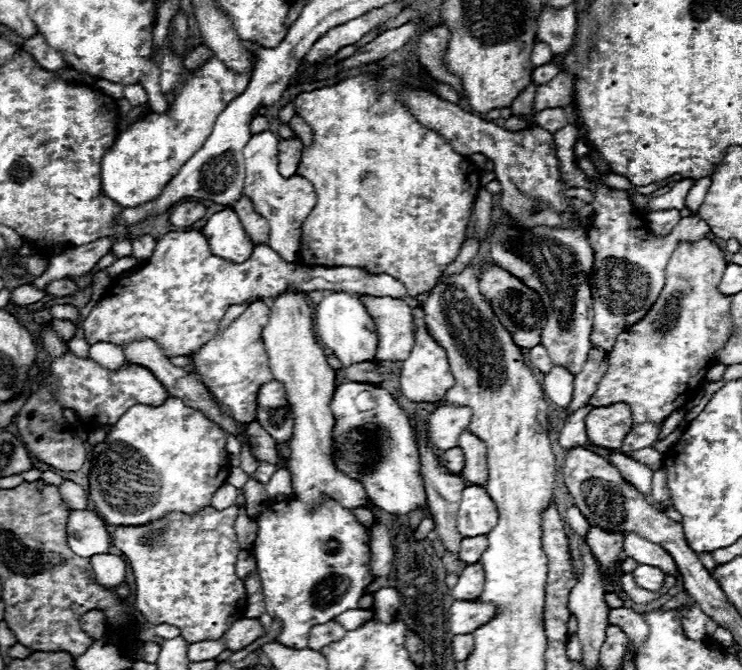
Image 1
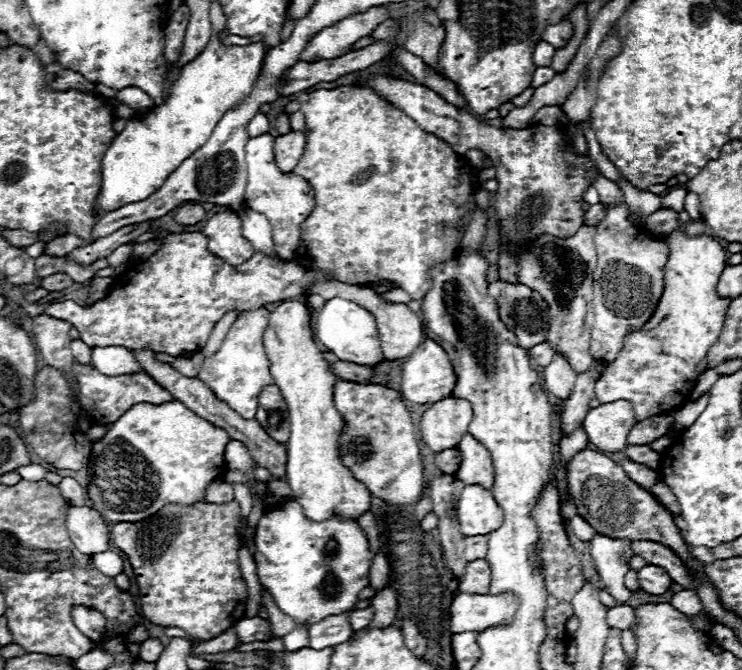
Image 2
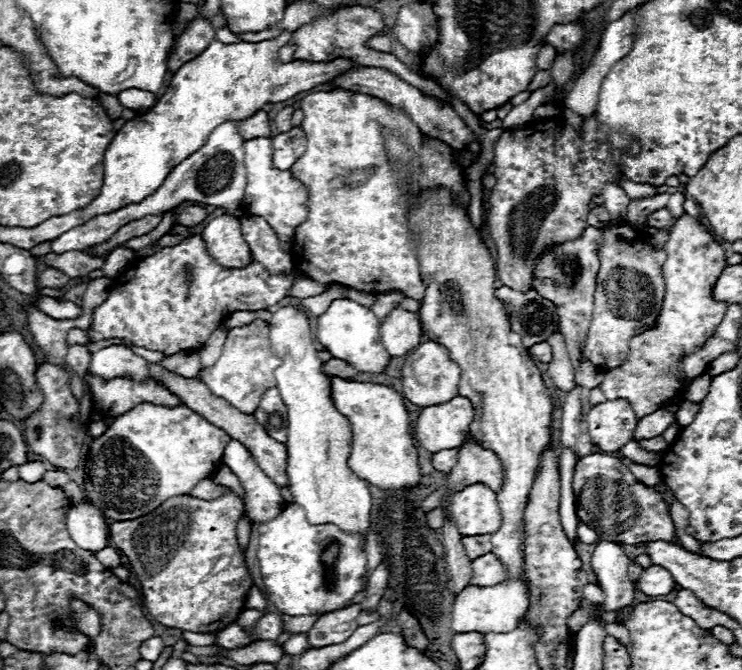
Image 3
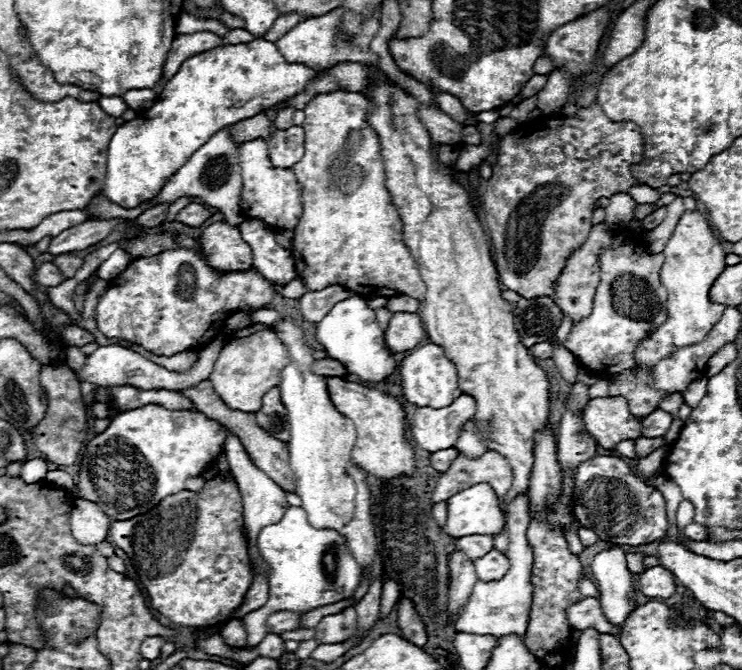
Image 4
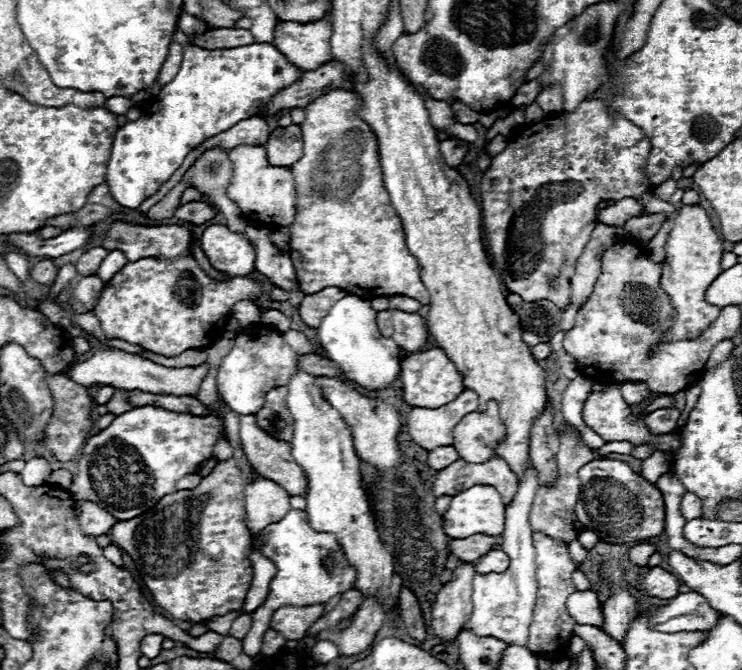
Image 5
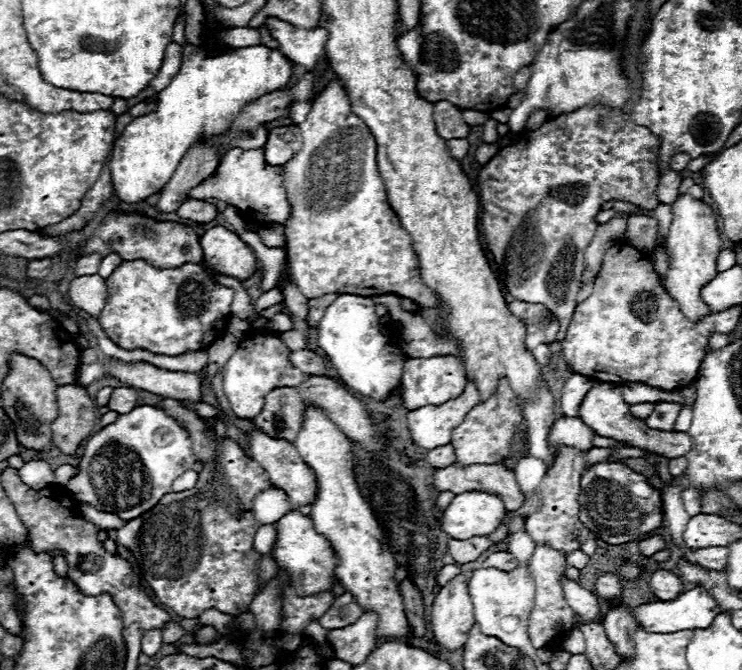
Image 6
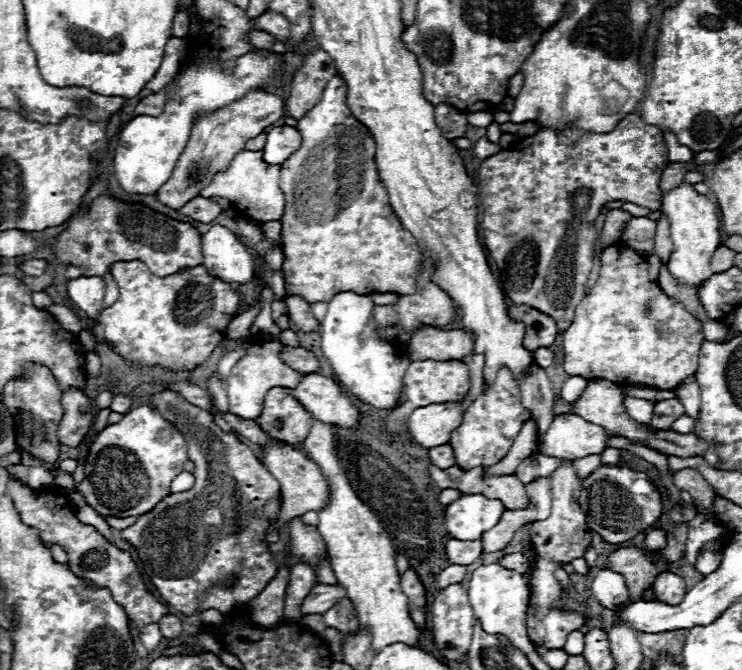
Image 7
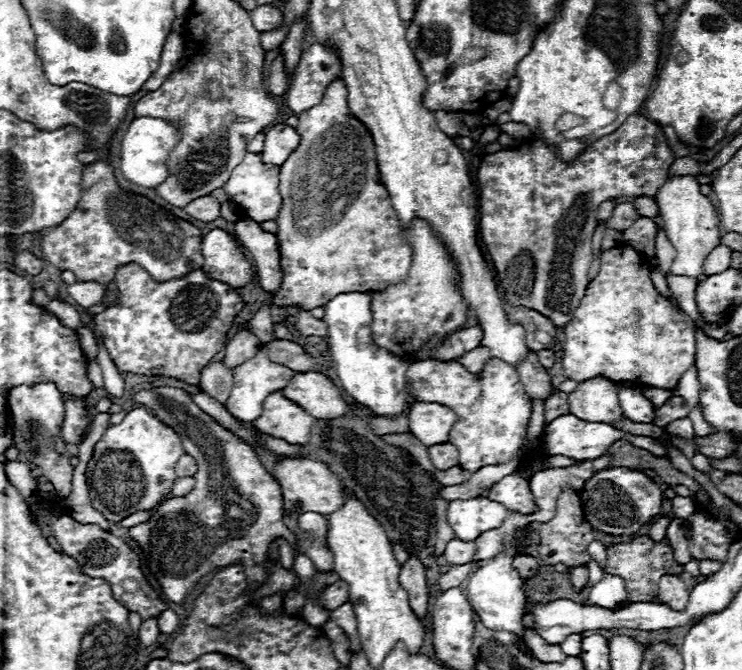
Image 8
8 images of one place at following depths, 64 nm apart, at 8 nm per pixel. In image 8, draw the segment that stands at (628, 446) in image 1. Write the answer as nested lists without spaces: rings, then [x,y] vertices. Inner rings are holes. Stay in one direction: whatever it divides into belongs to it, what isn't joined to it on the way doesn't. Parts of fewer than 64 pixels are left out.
[[[672,396],[662,408],[656,410],[656,418],[654,418],[654,424],[664,428],[666,424],[670,424],[672,420],[678,420],[678,418],[686,418],[690,412],[690,406],[686,404],[684,398],[680,396]]]

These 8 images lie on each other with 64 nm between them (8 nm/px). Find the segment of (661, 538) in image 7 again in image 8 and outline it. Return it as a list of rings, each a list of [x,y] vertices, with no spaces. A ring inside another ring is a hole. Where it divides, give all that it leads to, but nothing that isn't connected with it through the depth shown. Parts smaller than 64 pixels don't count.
[[[660,514],[654,522],[650,522],[650,530],[648,530],[648,534],[650,534],[652,538],[660,540],[660,538],[664,538],[668,526],[670,526],[670,516],[668,516],[668,514]]]

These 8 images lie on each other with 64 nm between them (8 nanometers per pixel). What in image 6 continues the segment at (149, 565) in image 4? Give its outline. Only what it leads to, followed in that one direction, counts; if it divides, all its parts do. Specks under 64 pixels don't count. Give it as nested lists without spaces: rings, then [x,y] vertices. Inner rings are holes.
[[[162,398],[160,408],[190,432],[192,452],[198,456],[198,462],[202,462],[202,468],[210,464],[210,470],[198,472],[198,482],[192,490],[166,494],[152,510],[148,510],[148,514],[142,514],[140,518],[130,520],[126,526],[116,530],[116,540],[132,550],[142,576],[154,590],[156,598],[178,616],[198,618],[208,608],[216,608],[232,616],[248,612],[252,598],[260,590],[258,560],[262,558],[262,554],[254,548],[254,534],[262,524],[254,518],[252,500],[256,494],[270,488],[272,482],[266,470],[260,468],[260,464],[254,462],[236,440],[222,438],[218,442],[216,434],[206,428],[204,418],[200,418],[196,410],[186,408],[174,398]]]

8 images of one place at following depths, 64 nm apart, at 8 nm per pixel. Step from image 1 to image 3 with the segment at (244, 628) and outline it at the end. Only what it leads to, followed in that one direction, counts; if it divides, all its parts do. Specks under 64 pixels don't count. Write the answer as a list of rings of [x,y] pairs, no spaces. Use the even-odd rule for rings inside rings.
[[[266,614],[256,624],[256,634],[260,640],[276,640],[282,634],[282,616],[280,614]]]

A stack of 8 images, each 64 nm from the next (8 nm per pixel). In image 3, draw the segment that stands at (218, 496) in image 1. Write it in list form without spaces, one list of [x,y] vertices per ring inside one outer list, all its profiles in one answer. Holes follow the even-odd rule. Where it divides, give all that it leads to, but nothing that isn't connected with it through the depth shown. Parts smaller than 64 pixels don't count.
[[[210,478],[198,482],[198,484],[192,488],[192,496],[196,496],[196,498],[212,498],[214,492],[216,492],[216,484],[214,484]]]

